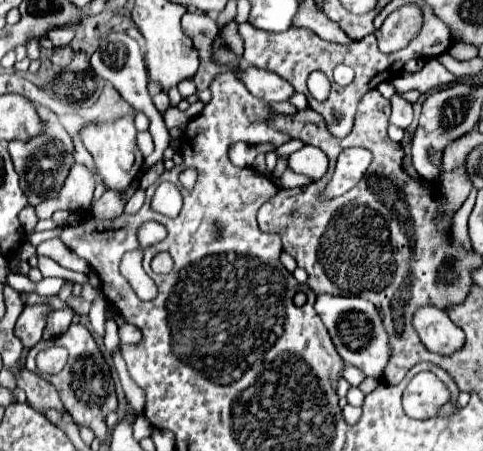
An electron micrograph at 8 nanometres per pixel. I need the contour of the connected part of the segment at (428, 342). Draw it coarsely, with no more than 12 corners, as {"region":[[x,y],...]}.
{"region":[[435,306],[413,314],[425,348],[453,354],[465,334]]}

